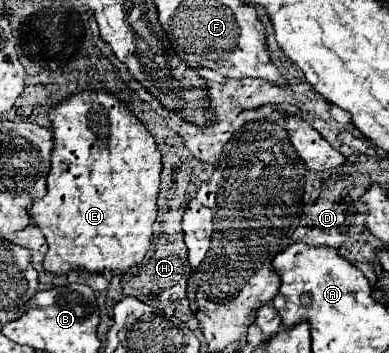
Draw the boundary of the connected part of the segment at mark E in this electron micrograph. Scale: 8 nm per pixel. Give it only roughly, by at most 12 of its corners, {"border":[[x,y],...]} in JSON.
{"border":[[118,97],[50,109],[44,269],[128,271],[150,249],[154,137]]}

